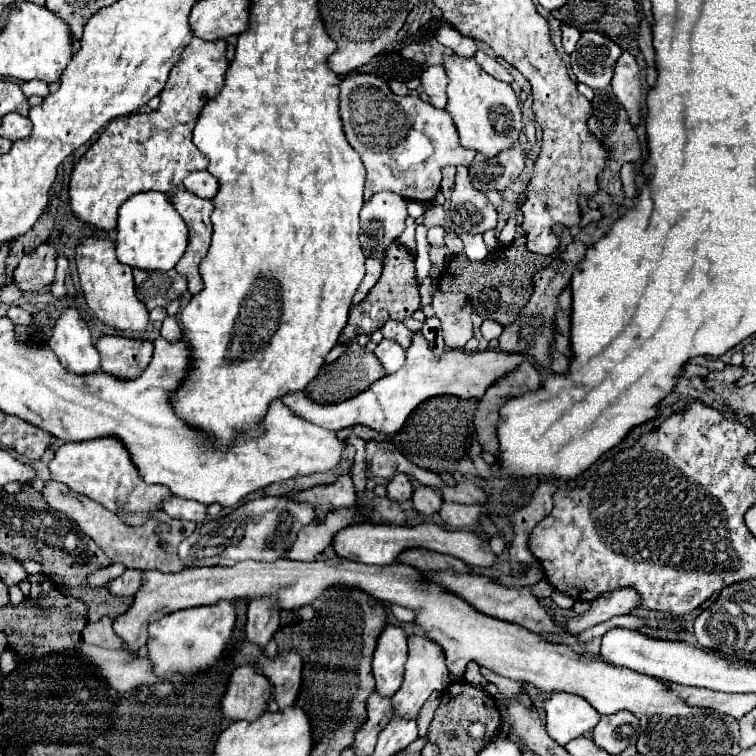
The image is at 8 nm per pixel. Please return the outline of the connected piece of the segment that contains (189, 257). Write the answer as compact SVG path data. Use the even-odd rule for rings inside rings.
M179 189L173 195L173 205L183 217L189 229L189 247L185 255L175 265L175 271L181 273L189 283L189 293L197 295L203 289L203 281L199 275L199 263L207 255L211 245L211 221L209 215L213 211L211 199L201 199L185 189Z

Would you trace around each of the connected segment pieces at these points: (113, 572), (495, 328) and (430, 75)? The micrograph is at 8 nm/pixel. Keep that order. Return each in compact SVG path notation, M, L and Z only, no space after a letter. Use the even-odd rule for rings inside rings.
M113 563L109 567L103 567L103 569L97 569L87 577L87 585L89 587L103 587L105 583L111 583L113 579L117 579L123 571L125 571L125 567L117 565L117 563Z
M483 321L483 325L481 325L481 335L487 339L487 341L491 341L491 339L497 339L499 335L501 335L501 331L503 331L503 327L499 325L499 323L495 323L495 321Z
M431 65L421 75L421 85L423 85L425 93L429 95L431 105L435 105L437 109L443 109L447 105L447 97L445 97L447 83L449 83L449 79L447 79L443 65Z

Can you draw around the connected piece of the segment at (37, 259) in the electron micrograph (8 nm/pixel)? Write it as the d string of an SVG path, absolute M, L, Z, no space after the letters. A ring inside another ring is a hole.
M49 243L39 245L25 255L13 273L13 283L23 291L41 291L55 279L55 247Z

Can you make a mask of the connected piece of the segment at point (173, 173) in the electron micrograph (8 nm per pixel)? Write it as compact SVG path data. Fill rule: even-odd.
M193 37L189 47L185 47L181 59L175 63L175 67L169 73L167 85L160 94L159 109L147 113L147 115L131 115L131 117L119 117L113 119L107 129L101 133L101 137L91 145L91 149L77 161L71 173L71 183L69 183L69 203L73 215L83 221L85 225L91 225L99 231L111 233L115 231L115 221L117 221L117 211L119 207L135 193L143 191L163 191L169 193L177 189L183 179L199 169L209 167L209 159L193 145L191 141L191 131L197 125L197 117L201 109L223 89L225 85L225 73L227 73L227 41L217 39L217 41L201 41L199 37Z

